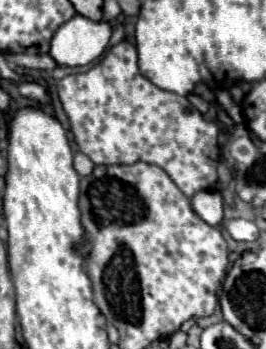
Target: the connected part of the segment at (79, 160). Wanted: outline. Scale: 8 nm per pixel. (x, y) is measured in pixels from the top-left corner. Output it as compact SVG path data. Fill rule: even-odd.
M75 153L75 159L73 159L73 163L75 163L75 171L83 177L83 175L89 175L91 171L93 171L93 161L87 157L87 155L83 155L83 153Z

